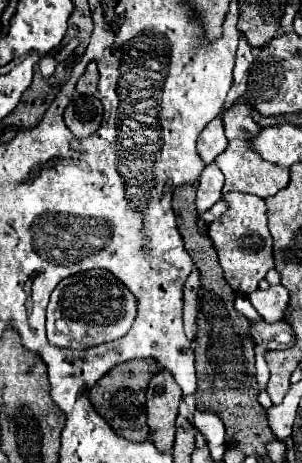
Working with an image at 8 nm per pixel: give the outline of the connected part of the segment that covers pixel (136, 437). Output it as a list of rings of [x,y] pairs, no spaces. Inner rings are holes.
[[[153,357],[147,359],[133,359],[121,365],[115,365],[109,373],[105,373],[97,385],[89,391],[89,399],[97,413],[125,439],[129,441],[145,441],[149,439],[147,415],[145,415],[145,389],[151,377],[157,373],[157,361]]]

